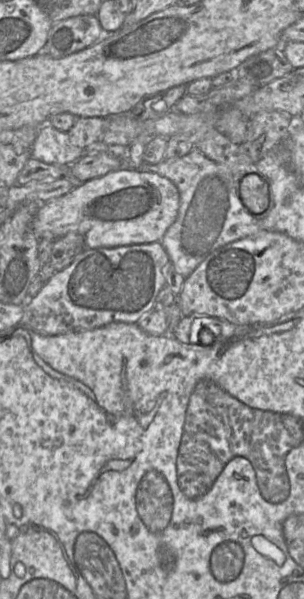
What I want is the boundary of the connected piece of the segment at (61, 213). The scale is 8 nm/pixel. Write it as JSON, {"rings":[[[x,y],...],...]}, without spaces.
{"rings":[[[121,167],[101,177],[85,181],[61,197],[41,203],[33,219],[32,230],[38,239],[43,237],[56,239],[69,232],[79,233],[84,240],[84,248],[112,248],[160,242],[177,219],[179,208],[180,193],[170,179],[154,172]]]}

